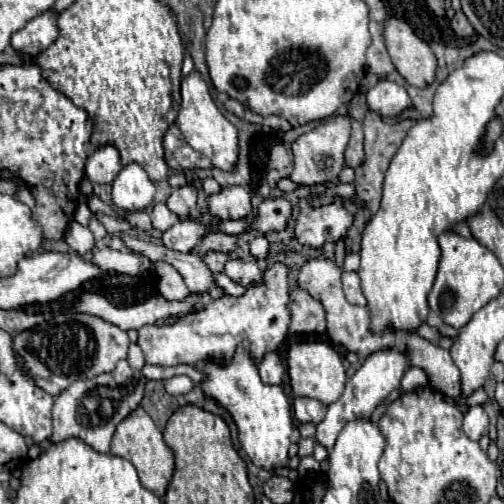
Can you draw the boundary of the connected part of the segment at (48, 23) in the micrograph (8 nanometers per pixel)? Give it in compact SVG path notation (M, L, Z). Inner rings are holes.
M46 10L38 18L30 20L22 30L12 34L12 48L18 52L26 52L30 56L38 56L58 38L56 26L58 14L54 10Z

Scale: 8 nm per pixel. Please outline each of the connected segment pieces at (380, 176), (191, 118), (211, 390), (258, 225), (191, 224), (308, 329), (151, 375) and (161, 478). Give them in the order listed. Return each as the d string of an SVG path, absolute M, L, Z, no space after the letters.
M374 112L366 114L366 120L362 122L364 126L364 150L366 150L366 162L362 166L356 168L356 198L366 202L366 208L376 214L380 208L380 200L382 200L382 184L384 184L384 174L390 166L390 160L394 158L394 154L398 152L406 132L412 128L412 120L402 120L398 124L386 124L382 122L380 116L376 116Z
M192 72L190 76L182 78L182 108L176 118L176 124L182 132L182 136L186 138L186 142L196 152L206 156L214 168L224 170L224 172L234 170L234 166L238 162L238 130L216 108L212 96L208 92L208 86L198 72Z
M240 344L234 360L228 366L212 364L206 360L206 362L200 362L196 368L208 376L208 380L200 382L200 388L204 390L204 394L212 396L226 410L230 410L230 414L238 426L240 444L246 450L246 454L252 458L252 462L258 468L264 468L270 472L280 466L284 468L288 462L290 434L294 428L290 402L280 386L262 384L262 380L258 376L258 368L248 354L248 346Z
M266 198L258 208L258 216L252 218L252 226L260 232L284 230L290 214L292 206L286 198Z
M182 220L170 226L162 234L162 244L168 250L178 250L178 252L190 252L196 248L200 238L204 236L204 226L196 220Z
M294 288L290 292L290 332L292 334L322 334L326 332L326 314L322 302L314 300L306 290Z
M144 366L142 368L142 376L146 380L168 380L172 376L178 374L178 366L174 368L160 368L160 366Z
M136 408L132 410L118 426L112 438L112 448L110 454L126 458L134 464L134 468L140 474L140 480L144 484L144 488L148 488L150 492L154 492L158 498L164 498L166 494L166 486L174 474L174 454L172 450L164 444L162 440L162 432L156 428L156 424L152 422L152 418L144 412L144 408Z

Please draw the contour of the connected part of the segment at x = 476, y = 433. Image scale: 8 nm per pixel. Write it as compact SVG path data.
M472 406L464 416L464 434L474 442L488 434L488 416L482 406Z

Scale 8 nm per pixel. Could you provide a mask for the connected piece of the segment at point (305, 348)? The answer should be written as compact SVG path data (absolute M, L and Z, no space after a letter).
M298 342L292 344L288 354L286 354L286 364L288 364L288 376L290 376L290 386L296 396L308 396L316 398L324 404L332 404L340 398L344 384L346 384L346 368L338 356L338 352L324 344L324 342Z

